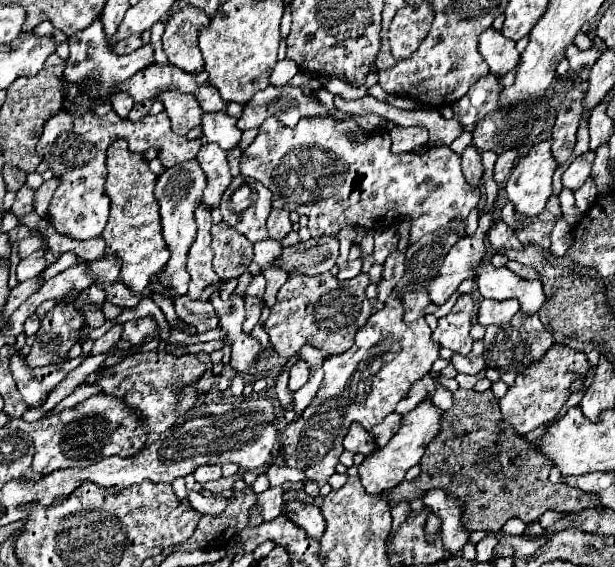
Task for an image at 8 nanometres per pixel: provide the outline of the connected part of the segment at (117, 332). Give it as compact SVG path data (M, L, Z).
M116 324L103 336L95 340L91 350L91 356L109 352L121 339L122 328L122 324Z

